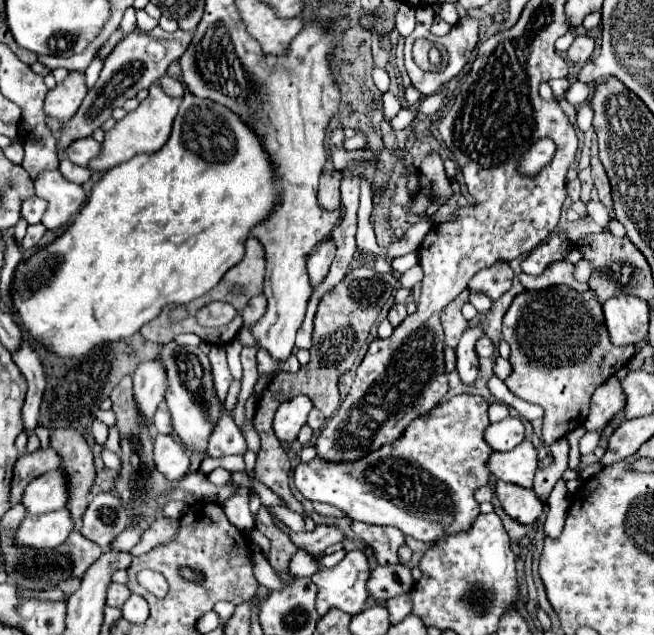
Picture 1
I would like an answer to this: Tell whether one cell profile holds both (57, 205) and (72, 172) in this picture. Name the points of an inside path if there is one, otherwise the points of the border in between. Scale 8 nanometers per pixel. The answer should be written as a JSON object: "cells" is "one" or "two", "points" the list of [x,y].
{"cells":"two","points":[[58,170],[62,175],[64,175],[66,179],[68,179],[68,181],[71,181],[72,183],[77,183],[78,185],[83,185]]}

